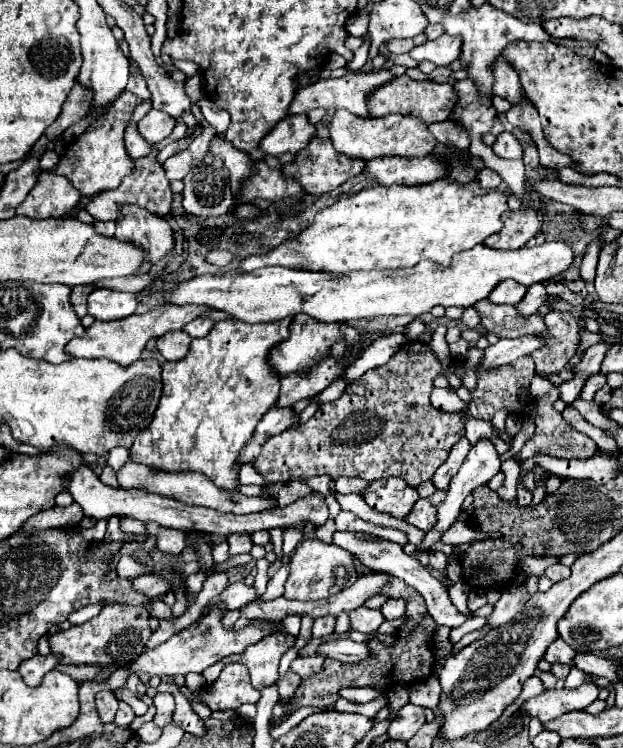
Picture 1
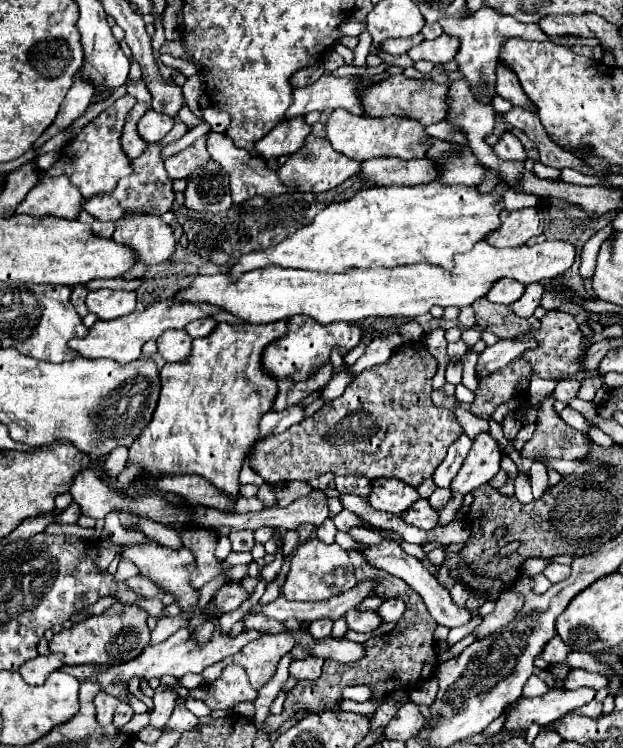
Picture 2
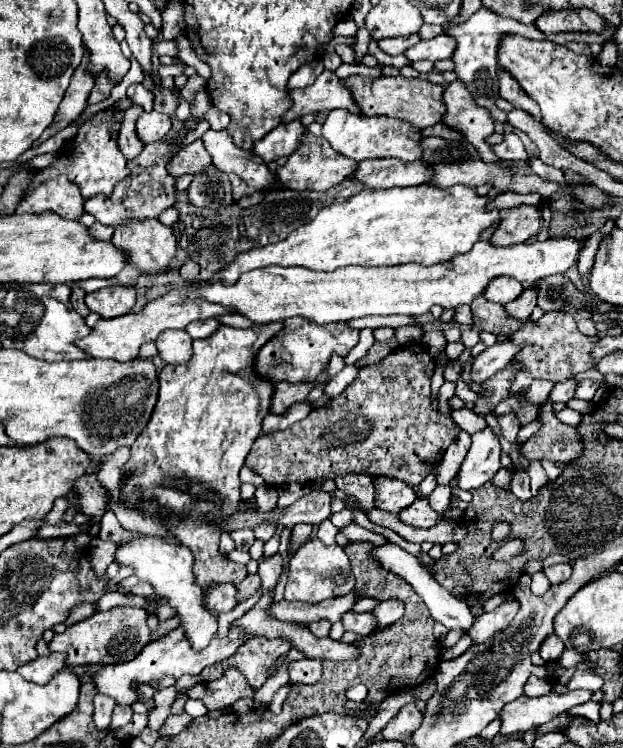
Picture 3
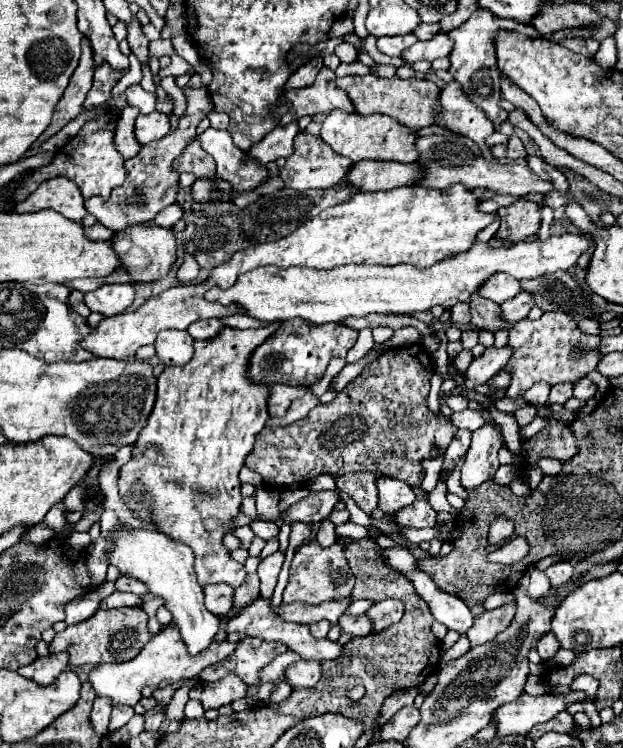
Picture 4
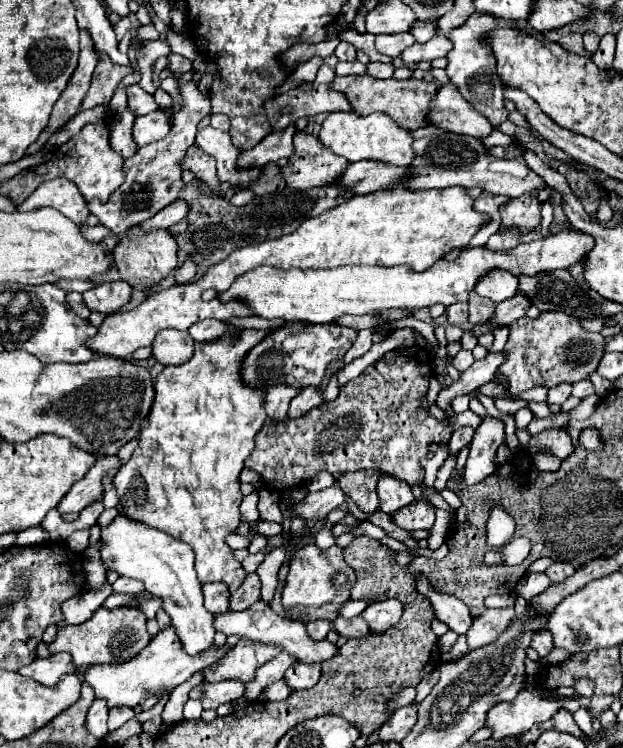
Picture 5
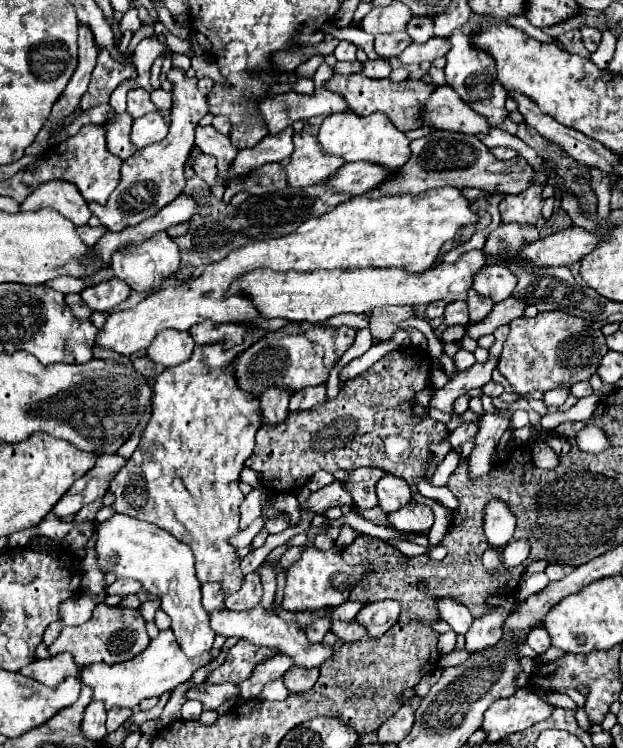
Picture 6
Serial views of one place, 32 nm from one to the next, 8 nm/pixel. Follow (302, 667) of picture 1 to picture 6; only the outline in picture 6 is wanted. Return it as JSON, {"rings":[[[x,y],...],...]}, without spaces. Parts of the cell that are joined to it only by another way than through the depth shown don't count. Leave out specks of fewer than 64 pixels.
{"rings":[[[292,666],[284,674],[284,684],[290,690],[290,694],[306,692],[306,690],[310,690],[316,684],[318,672],[320,672],[320,668],[298,668],[298,666]]]}

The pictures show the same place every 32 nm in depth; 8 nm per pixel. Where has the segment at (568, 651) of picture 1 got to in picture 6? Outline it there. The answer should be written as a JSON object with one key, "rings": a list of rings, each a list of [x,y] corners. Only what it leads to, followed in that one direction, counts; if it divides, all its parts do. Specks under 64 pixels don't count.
{"rings":[[[536,626],[532,628],[532,632],[528,634],[528,646],[532,650],[536,650],[536,654],[544,654],[548,648],[550,648],[550,636],[544,628]]]}

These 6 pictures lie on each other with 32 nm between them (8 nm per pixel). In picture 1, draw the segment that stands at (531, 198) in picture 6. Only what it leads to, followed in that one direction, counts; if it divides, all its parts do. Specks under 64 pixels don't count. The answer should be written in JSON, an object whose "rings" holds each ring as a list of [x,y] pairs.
{"rings":[[[510,210],[502,216],[502,222],[504,222],[502,232],[484,240],[486,246],[496,250],[518,250],[540,232],[538,212],[534,210],[522,210],[522,212]]]}

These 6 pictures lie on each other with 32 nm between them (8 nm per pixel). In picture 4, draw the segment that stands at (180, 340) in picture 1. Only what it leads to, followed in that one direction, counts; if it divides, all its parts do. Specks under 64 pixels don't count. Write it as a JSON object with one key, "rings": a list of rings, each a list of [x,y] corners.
{"rings":[[[164,330],[156,338],[156,356],[166,366],[184,366],[194,354],[194,340],[184,330]]]}

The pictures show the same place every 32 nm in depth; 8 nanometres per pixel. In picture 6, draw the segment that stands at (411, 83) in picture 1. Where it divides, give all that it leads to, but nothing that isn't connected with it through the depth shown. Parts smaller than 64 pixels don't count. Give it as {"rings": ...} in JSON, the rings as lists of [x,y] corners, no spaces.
{"rings":[[[334,74],[334,78],[326,84],[328,90],[340,94],[350,104],[350,110],[358,116],[368,116],[372,112],[384,112],[398,130],[414,130],[422,126],[422,110],[426,106],[428,96],[436,90],[434,84],[426,84],[424,80],[404,80],[404,82],[392,82],[392,80],[374,80],[364,74],[348,74],[340,76]]]}

